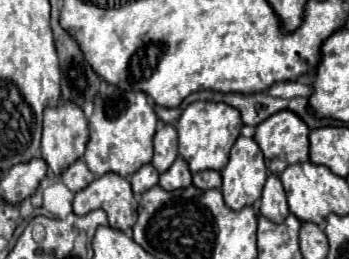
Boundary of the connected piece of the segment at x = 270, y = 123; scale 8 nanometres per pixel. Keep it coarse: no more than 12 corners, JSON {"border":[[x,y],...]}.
{"border":[[280,110],[254,138],[272,174],[308,160],[306,122]]}

